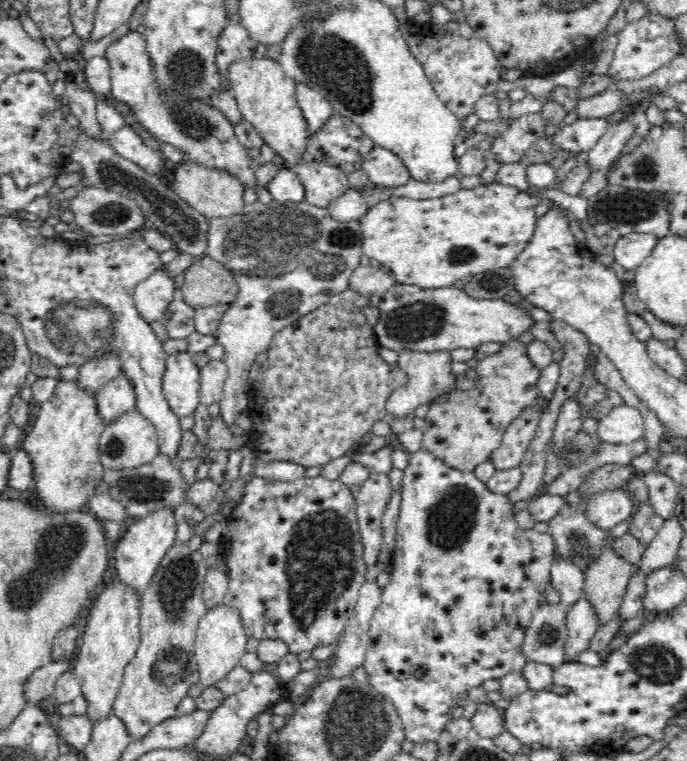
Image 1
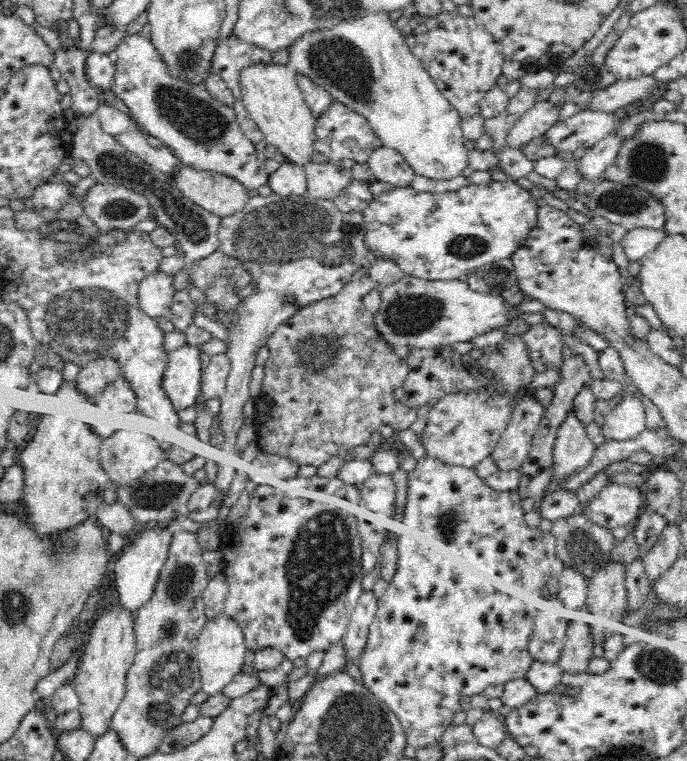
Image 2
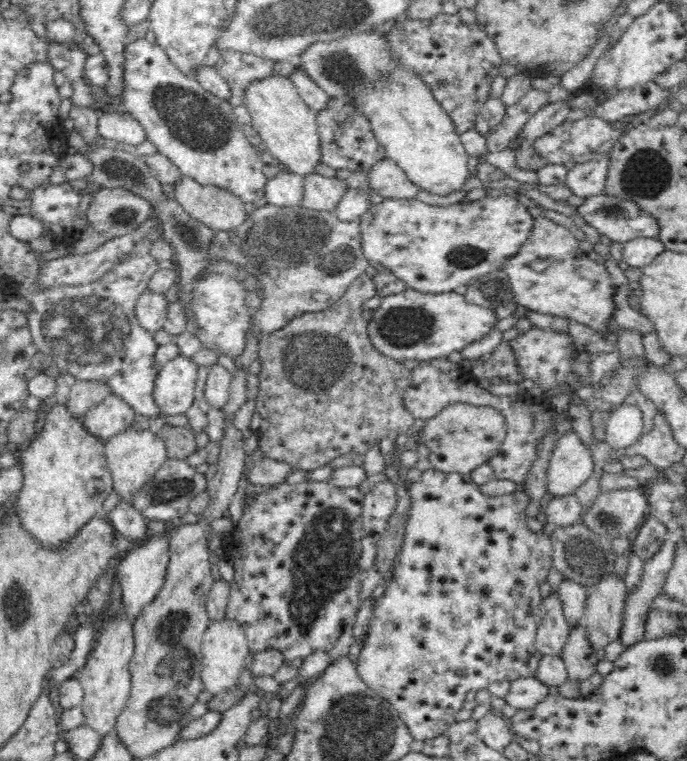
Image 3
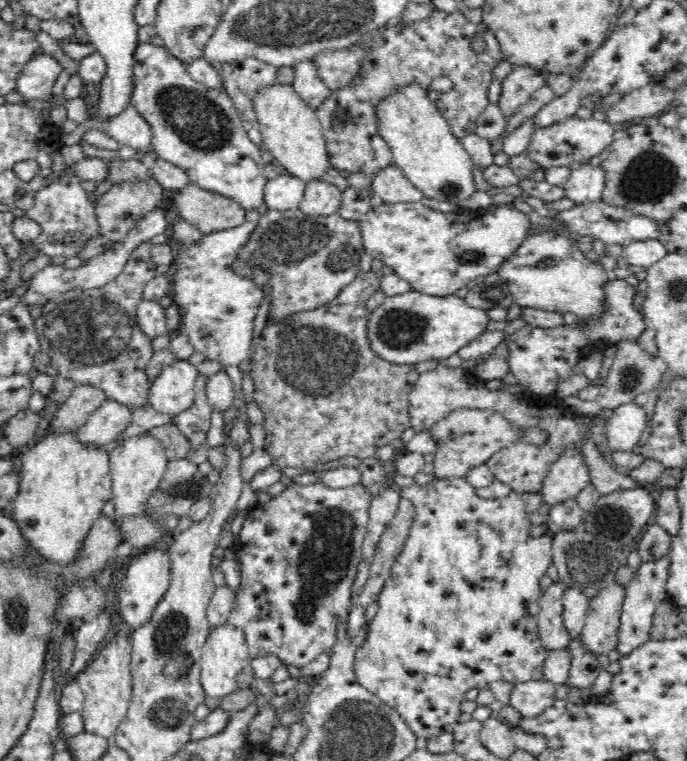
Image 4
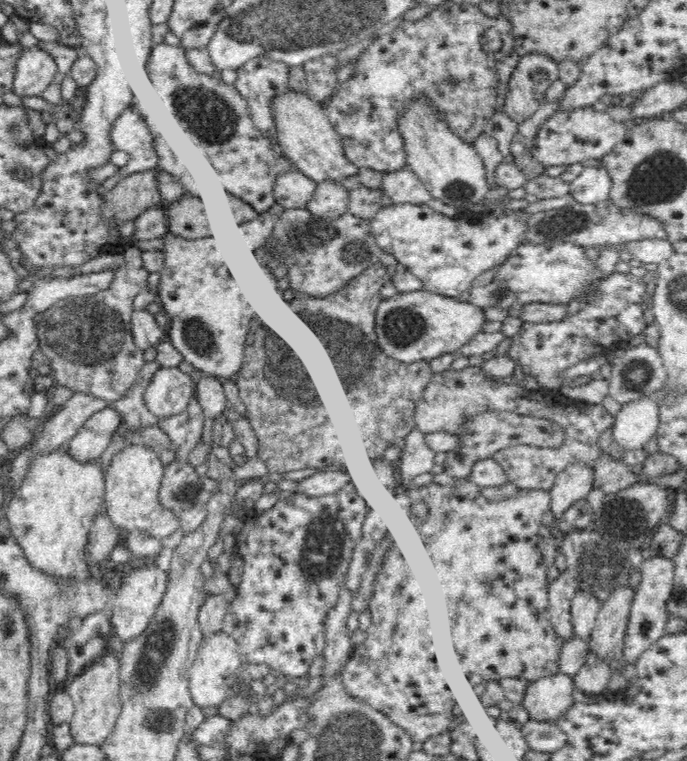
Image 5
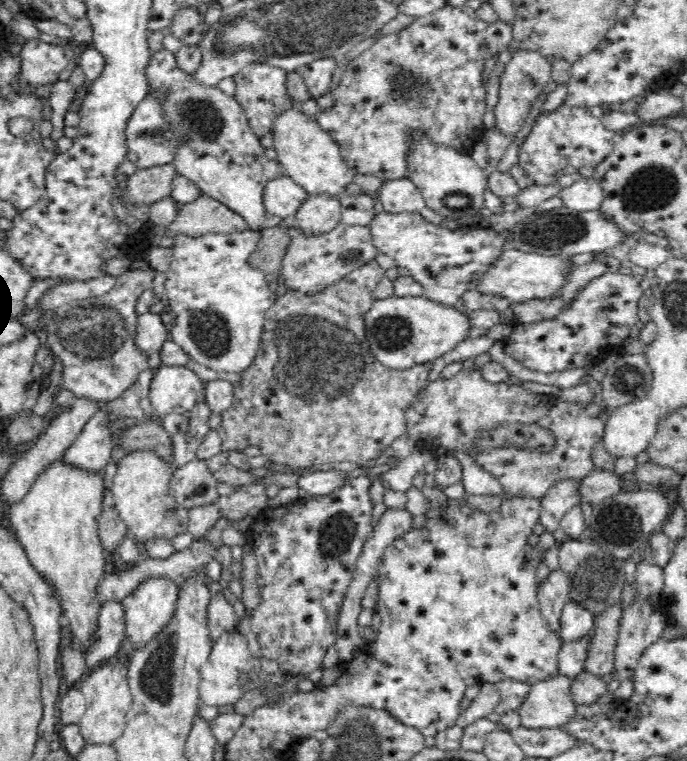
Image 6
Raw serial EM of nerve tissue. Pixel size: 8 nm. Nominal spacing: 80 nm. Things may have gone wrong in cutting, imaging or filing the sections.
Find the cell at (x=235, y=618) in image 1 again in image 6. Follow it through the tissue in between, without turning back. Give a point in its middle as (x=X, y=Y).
(x=220, y=680)

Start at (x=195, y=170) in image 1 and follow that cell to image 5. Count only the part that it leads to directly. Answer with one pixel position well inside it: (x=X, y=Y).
(x=191, y=218)

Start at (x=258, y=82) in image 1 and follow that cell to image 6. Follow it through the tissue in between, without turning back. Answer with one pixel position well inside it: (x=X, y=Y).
(x=307, y=155)

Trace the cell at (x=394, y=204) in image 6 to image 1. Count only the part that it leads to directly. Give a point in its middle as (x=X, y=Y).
(x=385, y=170)

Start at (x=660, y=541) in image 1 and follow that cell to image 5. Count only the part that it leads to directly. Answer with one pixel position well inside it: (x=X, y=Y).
(x=649, y=616)

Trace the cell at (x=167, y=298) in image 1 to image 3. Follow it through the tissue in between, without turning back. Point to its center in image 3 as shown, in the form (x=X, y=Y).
(x=152, y=309)

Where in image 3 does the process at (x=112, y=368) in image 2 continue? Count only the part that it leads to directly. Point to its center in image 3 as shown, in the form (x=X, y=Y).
(x=86, y=394)

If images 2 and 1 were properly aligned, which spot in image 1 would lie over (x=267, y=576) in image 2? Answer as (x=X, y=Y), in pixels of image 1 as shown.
(x=268, y=573)

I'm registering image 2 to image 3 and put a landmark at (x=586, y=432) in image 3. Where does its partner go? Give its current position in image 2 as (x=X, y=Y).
(x=588, y=427)

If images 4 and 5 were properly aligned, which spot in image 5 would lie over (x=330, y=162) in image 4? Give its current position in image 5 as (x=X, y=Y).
(x=338, y=158)

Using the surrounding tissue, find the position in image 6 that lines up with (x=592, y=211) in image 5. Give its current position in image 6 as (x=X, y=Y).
(x=585, y=215)

